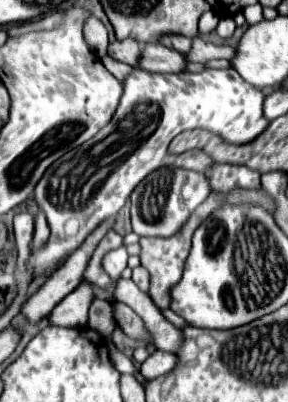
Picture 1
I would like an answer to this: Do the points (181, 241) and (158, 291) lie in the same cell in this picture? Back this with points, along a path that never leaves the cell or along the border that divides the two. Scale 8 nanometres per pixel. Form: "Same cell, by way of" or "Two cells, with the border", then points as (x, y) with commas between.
Same cell, by way of (162, 268)

